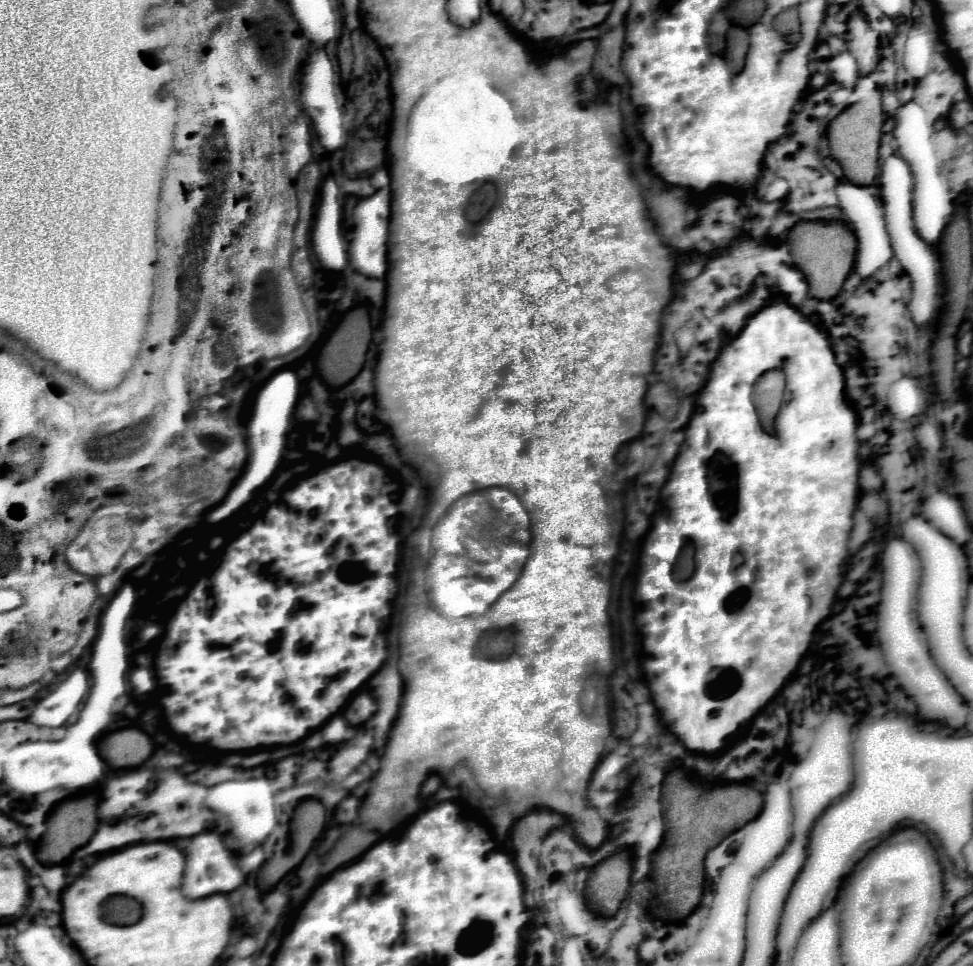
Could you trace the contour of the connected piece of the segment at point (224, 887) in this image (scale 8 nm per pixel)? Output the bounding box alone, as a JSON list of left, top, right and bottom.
[182,832,244,900]

